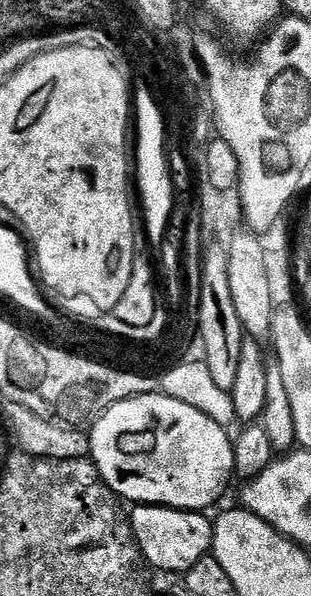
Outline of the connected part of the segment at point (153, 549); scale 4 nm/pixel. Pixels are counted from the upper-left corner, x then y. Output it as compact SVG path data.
M147 504L136 505L129 521L138 546L148 565L156 571L186 573L197 560L206 557L214 547L214 523L198 511L174 510L156 506L159 518L147 518Z

